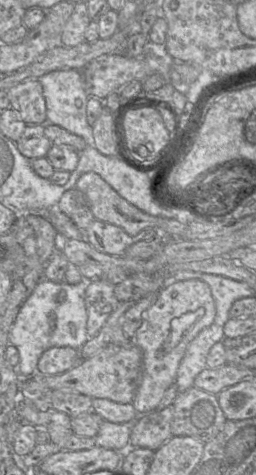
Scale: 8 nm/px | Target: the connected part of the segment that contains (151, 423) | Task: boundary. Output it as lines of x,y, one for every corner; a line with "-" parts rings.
172,406
149,414
137,414
137,423
130,436
132,448
148,448
157,451
172,436

